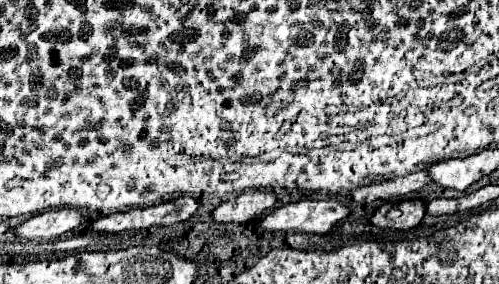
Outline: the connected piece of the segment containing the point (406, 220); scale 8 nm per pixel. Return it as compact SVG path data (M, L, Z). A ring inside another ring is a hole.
M408 200L408 202L400 202L400 204L386 202L372 216L372 224L378 228L410 230L422 222L424 214L426 212L424 212L422 200Z

